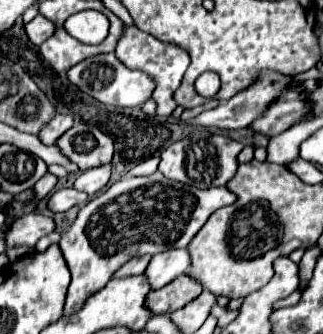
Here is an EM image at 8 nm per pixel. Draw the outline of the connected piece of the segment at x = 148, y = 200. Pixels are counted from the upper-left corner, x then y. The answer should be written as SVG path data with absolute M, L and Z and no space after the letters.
M161 172L143 178L123 178L107 192L89 200L73 226L61 236L61 252L71 270L63 316L79 312L91 294L103 288L113 274L131 258L143 254L159 254L171 248L187 248L193 236L203 228L207 218L227 204L235 202L235 194L223 188L199 190L165 178Z

